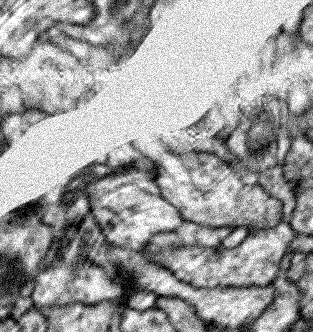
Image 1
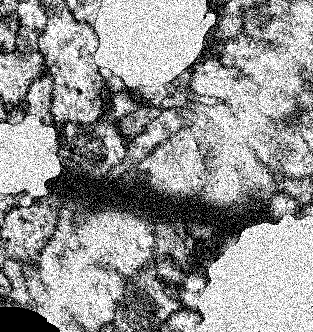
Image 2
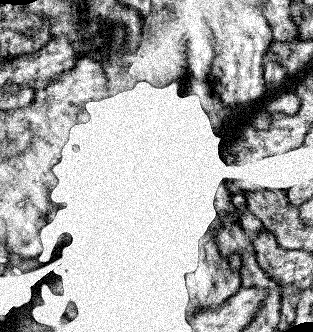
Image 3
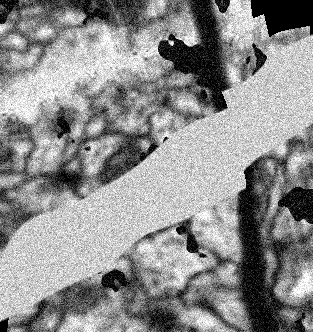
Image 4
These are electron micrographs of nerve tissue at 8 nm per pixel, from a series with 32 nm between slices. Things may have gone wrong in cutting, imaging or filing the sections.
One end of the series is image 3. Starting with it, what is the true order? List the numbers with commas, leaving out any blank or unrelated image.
3, 2, 4, 1

